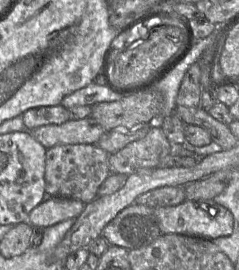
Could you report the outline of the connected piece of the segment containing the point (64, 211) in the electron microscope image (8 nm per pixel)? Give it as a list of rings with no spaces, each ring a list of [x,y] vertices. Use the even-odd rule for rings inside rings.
[[[48,197],[29,213],[29,224],[32,227],[46,228],[71,218],[77,218],[86,204],[80,200]]]

